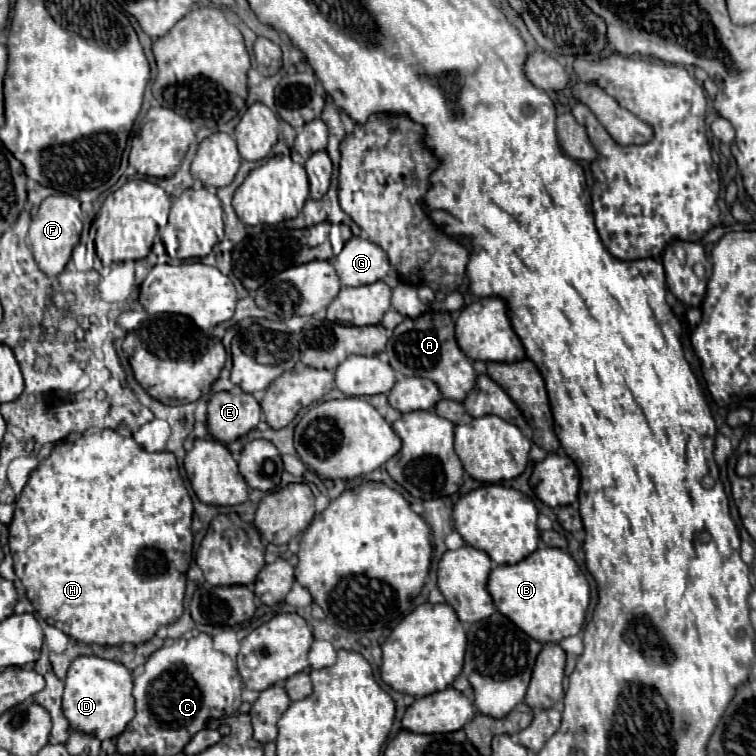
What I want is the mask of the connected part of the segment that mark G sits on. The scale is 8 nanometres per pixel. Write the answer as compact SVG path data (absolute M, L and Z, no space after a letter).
M353 236L339 256L331 258L343 286L365 286L383 280L389 272L385 250L367 238Z

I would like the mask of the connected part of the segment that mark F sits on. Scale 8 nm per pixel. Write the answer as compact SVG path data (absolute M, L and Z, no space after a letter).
M59 194L59 196L49 196L41 202L41 206L37 208L37 214L31 218L31 228L29 228L29 240L31 240L31 248L33 248L33 256L35 262L39 264L39 268L49 276L49 278L57 278L67 260L71 258L73 246L79 242L81 236L81 208L79 208L79 200L69 196L69 194Z

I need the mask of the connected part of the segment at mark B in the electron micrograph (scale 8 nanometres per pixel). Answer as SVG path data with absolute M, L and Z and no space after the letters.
M547 546L537 548L513 566L495 566L489 574L487 590L501 614L543 644L561 642L567 636L579 634L591 602L589 582L571 554Z

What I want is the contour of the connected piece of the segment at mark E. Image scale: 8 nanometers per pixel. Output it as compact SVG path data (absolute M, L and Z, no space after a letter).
M239 386L231 391L217 392L209 398L207 430L223 444L245 436L259 424L259 420L259 402L251 394L245 394Z

